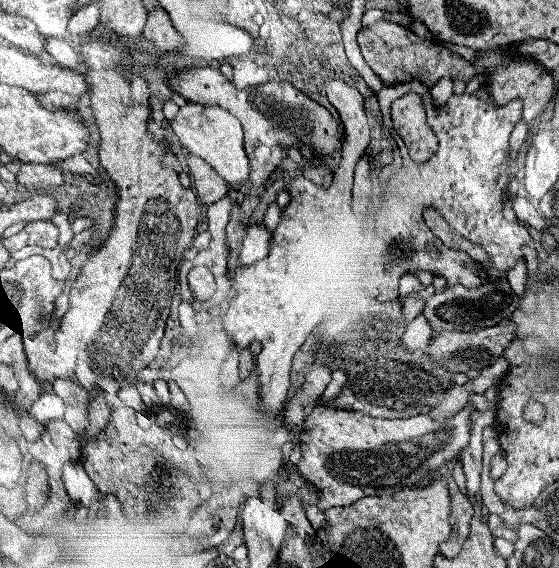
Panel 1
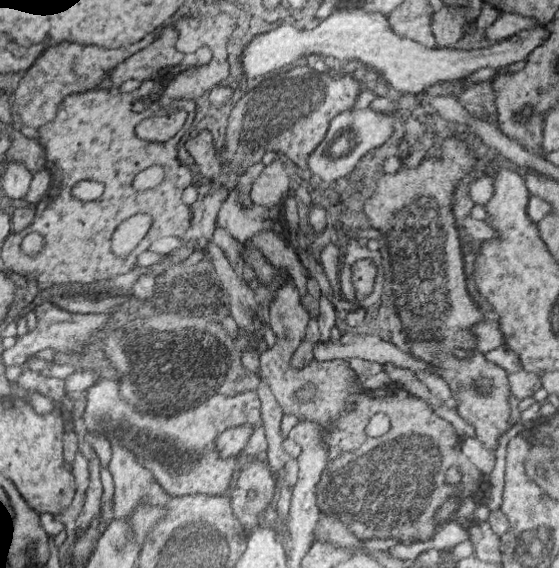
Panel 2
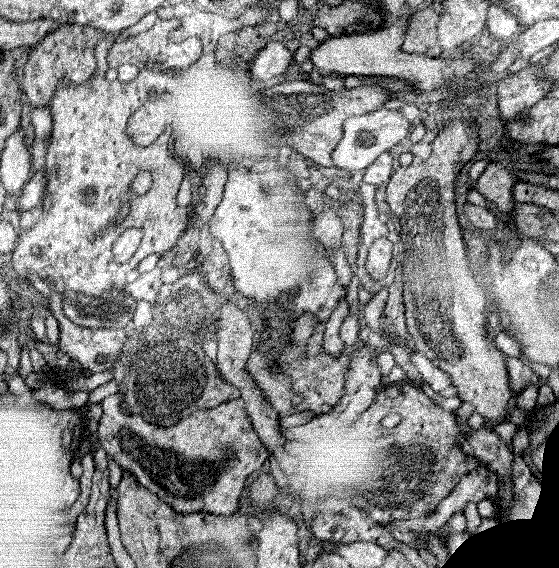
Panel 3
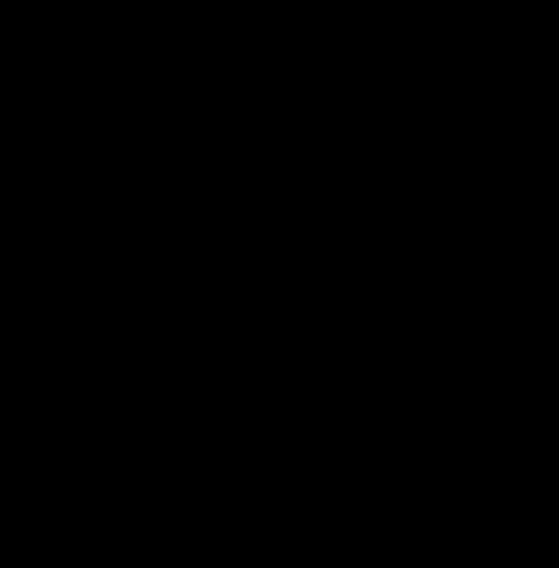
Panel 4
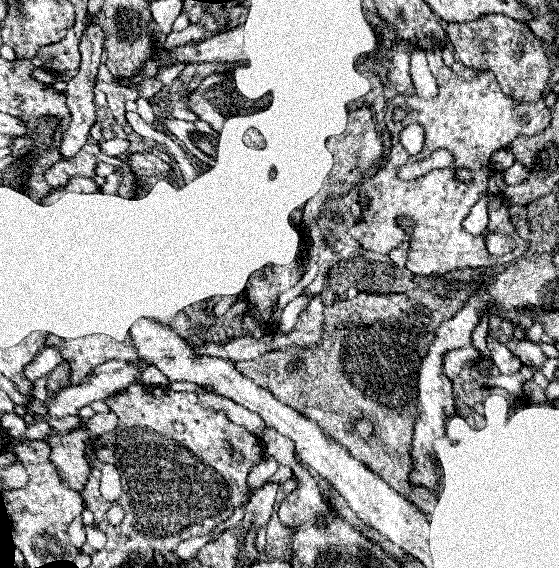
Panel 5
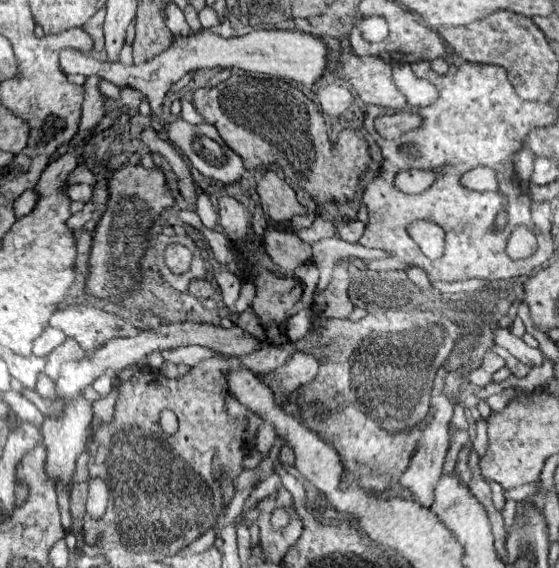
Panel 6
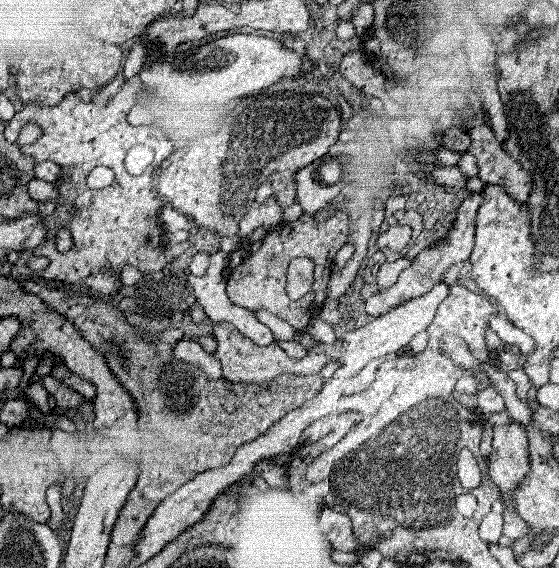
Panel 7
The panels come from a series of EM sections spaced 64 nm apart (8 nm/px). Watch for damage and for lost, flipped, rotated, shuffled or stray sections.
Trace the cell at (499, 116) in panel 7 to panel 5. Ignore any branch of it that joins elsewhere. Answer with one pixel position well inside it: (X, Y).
(79, 93)

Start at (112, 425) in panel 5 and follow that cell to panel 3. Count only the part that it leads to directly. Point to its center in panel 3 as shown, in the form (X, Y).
(402, 356)

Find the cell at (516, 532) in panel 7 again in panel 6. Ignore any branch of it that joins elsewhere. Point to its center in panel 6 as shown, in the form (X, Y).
(58, 554)

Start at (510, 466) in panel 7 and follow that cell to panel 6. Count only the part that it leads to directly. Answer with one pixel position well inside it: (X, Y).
(61, 444)

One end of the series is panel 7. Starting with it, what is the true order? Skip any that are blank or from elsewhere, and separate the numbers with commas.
7, 5, 6, 2, 3, 1

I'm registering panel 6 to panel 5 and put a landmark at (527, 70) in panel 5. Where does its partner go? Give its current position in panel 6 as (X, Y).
(535, 61)

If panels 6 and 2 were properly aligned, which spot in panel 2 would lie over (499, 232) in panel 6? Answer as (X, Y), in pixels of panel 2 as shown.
(59, 240)

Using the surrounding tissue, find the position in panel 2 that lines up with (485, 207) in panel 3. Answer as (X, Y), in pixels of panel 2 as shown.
(501, 225)

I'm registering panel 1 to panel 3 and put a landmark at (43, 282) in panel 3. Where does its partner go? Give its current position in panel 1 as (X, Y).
(522, 278)

